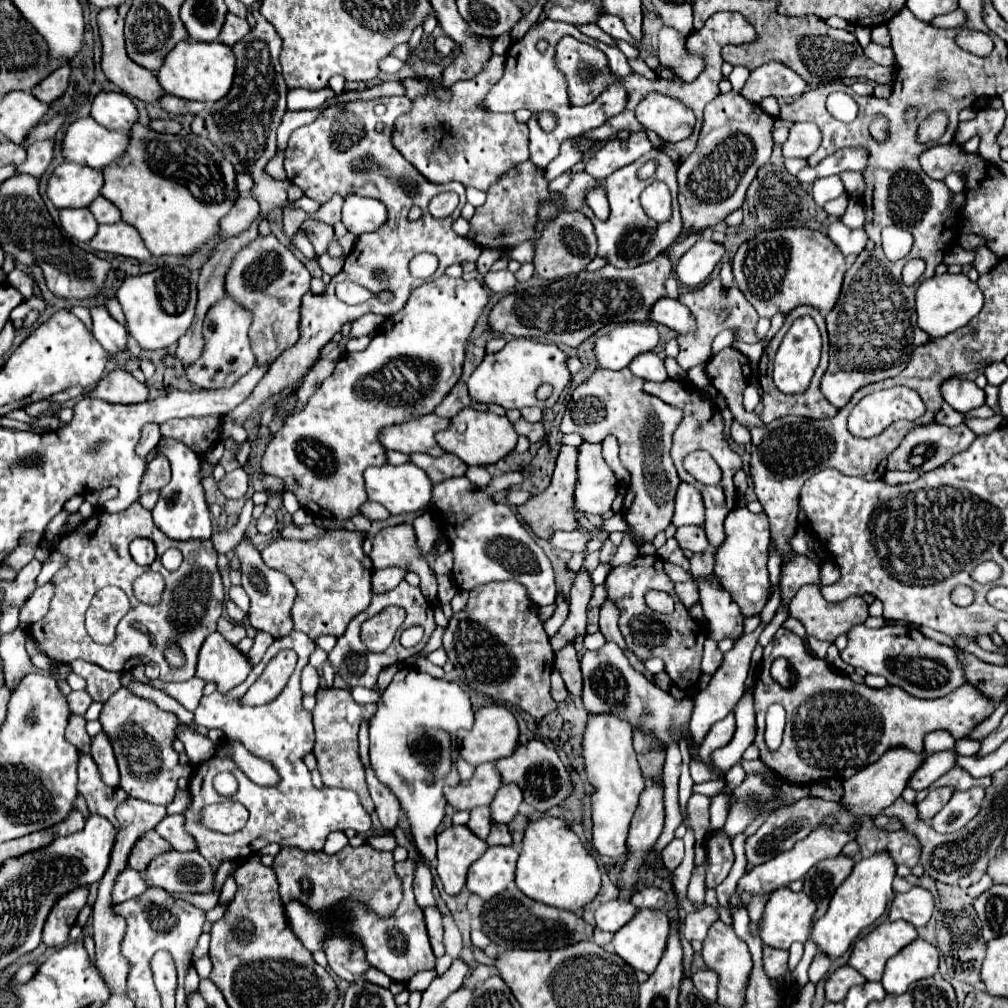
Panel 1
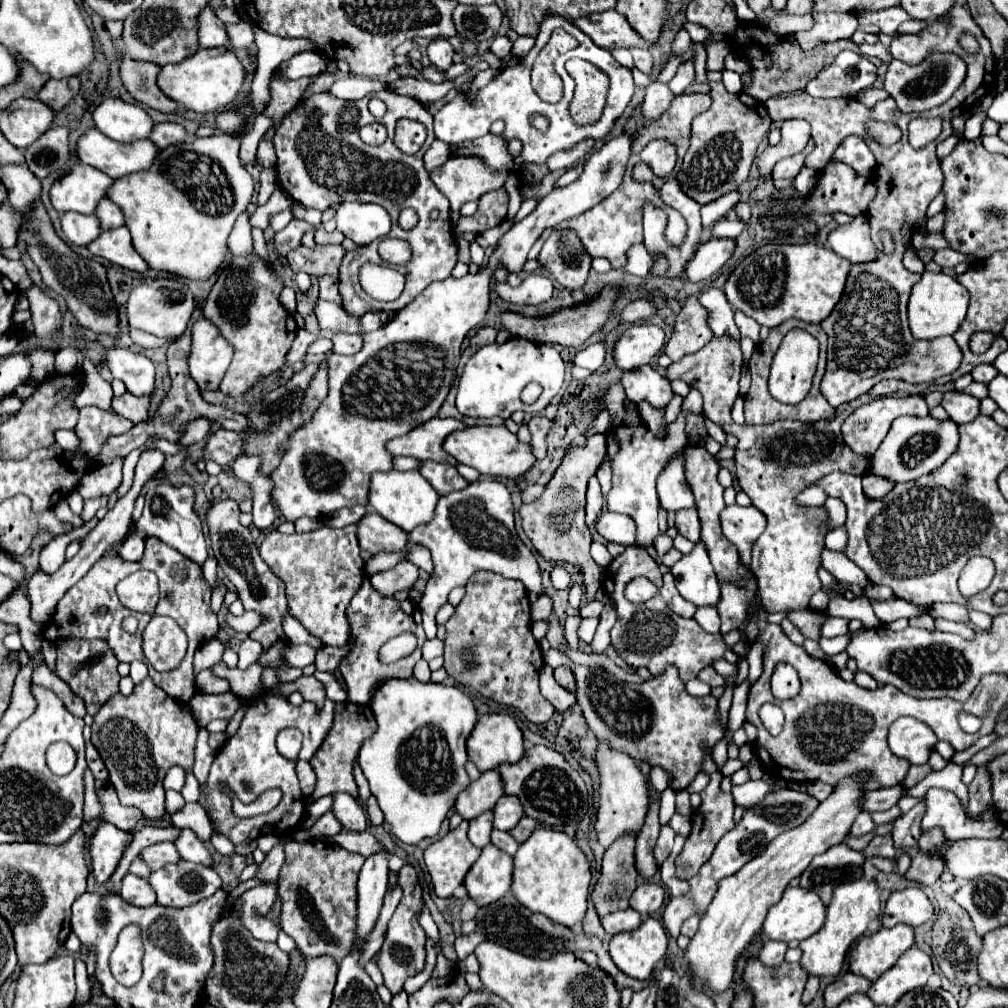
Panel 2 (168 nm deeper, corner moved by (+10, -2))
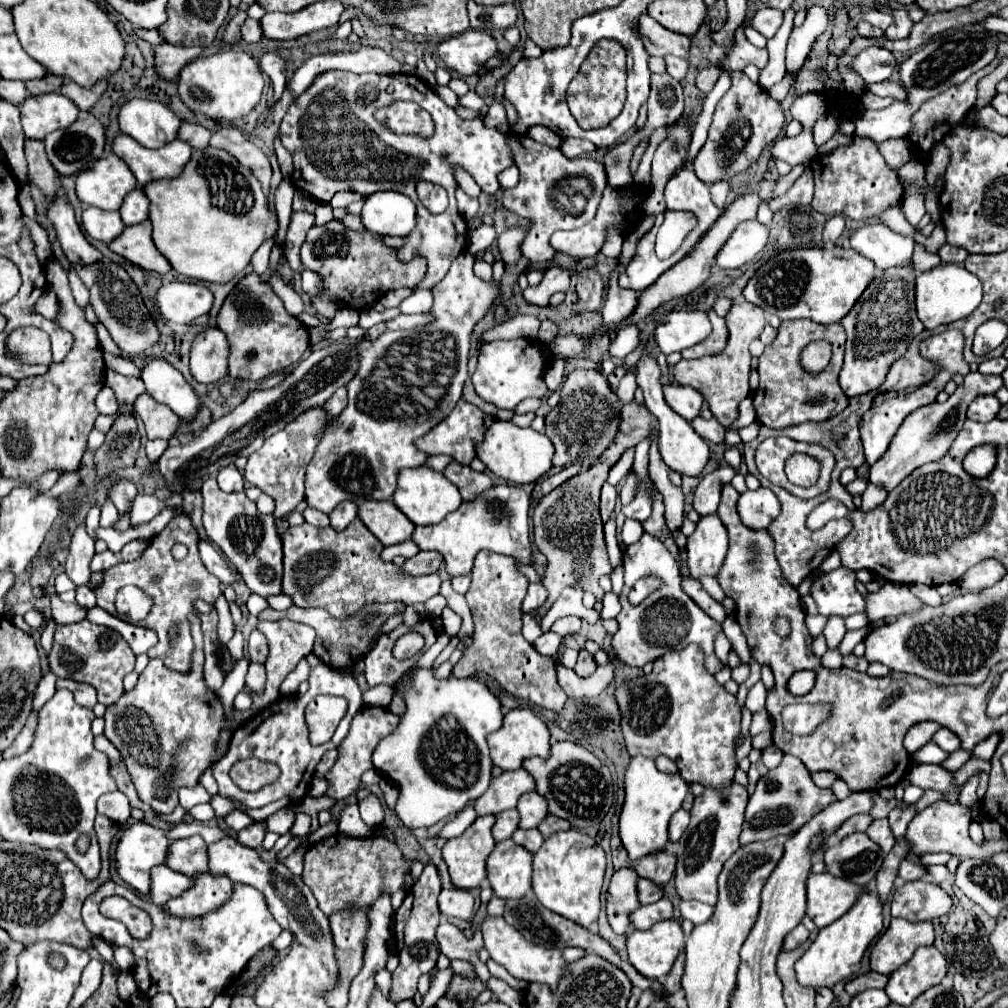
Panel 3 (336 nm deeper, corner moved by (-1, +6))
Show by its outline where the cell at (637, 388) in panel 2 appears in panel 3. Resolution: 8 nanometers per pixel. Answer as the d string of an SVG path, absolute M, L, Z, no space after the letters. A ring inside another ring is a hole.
M673 383L663 385L663 397L667 405L687 421L699 415L699 409L703 403L703 395L687 385L673 385Z

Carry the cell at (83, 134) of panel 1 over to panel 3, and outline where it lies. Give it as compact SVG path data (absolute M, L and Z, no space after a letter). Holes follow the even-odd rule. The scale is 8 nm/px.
M125 133L113 137L111 151L127 163L139 185L155 179L177 177L191 157L191 147L185 141L175 139L159 149L147 149Z

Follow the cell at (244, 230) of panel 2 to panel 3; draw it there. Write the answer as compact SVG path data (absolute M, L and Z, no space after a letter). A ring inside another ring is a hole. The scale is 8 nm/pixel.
M267 237L261 247L255 251L253 259L251 259L251 267L253 271L257 271L259 275L263 275L269 267L269 253L271 253L271 247L273 247L273 237Z

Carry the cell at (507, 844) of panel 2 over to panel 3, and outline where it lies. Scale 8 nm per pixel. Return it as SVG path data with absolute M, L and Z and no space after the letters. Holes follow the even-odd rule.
M517 829L513 833L513 839L515 839L517 845L525 847L531 853L535 853L541 847L541 843L543 843L543 835L537 833L537 829Z

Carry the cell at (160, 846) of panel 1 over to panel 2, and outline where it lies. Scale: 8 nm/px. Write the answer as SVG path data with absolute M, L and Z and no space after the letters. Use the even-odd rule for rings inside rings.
M170 841L152 845L152 847L146 847L146 849L142 851L142 857L144 857L144 861L148 863L148 867L150 867L152 871L162 869L162 867L168 865L168 863L178 863L178 861L182 861L176 845L170 843Z

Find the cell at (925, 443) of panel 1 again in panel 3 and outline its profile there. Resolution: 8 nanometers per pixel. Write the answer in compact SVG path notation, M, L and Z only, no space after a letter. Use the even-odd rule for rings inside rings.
M969 373L965 375L965 381L961 387L955 389L953 395L945 403L931 403L925 407L919 407L917 411L909 413L903 421L903 425L897 429L889 449L883 453L883 457L871 465L871 483L883 485L887 491L895 489L907 475L911 475L915 469L923 467L925 463L939 461L949 449L959 431L965 423L965 413L969 403L979 395L993 395L1003 385L1001 377L995 375L983 375L983 373Z

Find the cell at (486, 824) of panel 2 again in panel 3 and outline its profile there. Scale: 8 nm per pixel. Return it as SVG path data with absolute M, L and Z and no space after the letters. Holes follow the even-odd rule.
M507 809L503 813L497 813L493 829L491 829L493 839L495 841L509 839L511 833L517 829L517 825L519 825L519 813L517 813L517 809Z

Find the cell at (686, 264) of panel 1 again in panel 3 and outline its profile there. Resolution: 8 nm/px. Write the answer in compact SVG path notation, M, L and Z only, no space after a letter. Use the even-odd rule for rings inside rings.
M745 221L737 225L727 243L715 255L715 267L721 269L737 269L749 263L767 243L769 229L759 221Z

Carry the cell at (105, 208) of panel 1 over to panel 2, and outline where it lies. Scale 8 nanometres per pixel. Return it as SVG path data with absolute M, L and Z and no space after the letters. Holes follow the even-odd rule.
M102 199L100 201L100 205L96 209L96 215L98 215L100 225L102 225L104 231L106 229L116 229L116 227L124 225L124 213L122 213L122 209L116 203L112 203L110 199Z

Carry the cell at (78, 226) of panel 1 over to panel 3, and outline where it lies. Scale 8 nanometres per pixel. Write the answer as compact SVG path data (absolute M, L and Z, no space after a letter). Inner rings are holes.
M87 207L83 211L83 227L89 237L109 243L123 231L123 221L117 211L103 211L95 207Z

